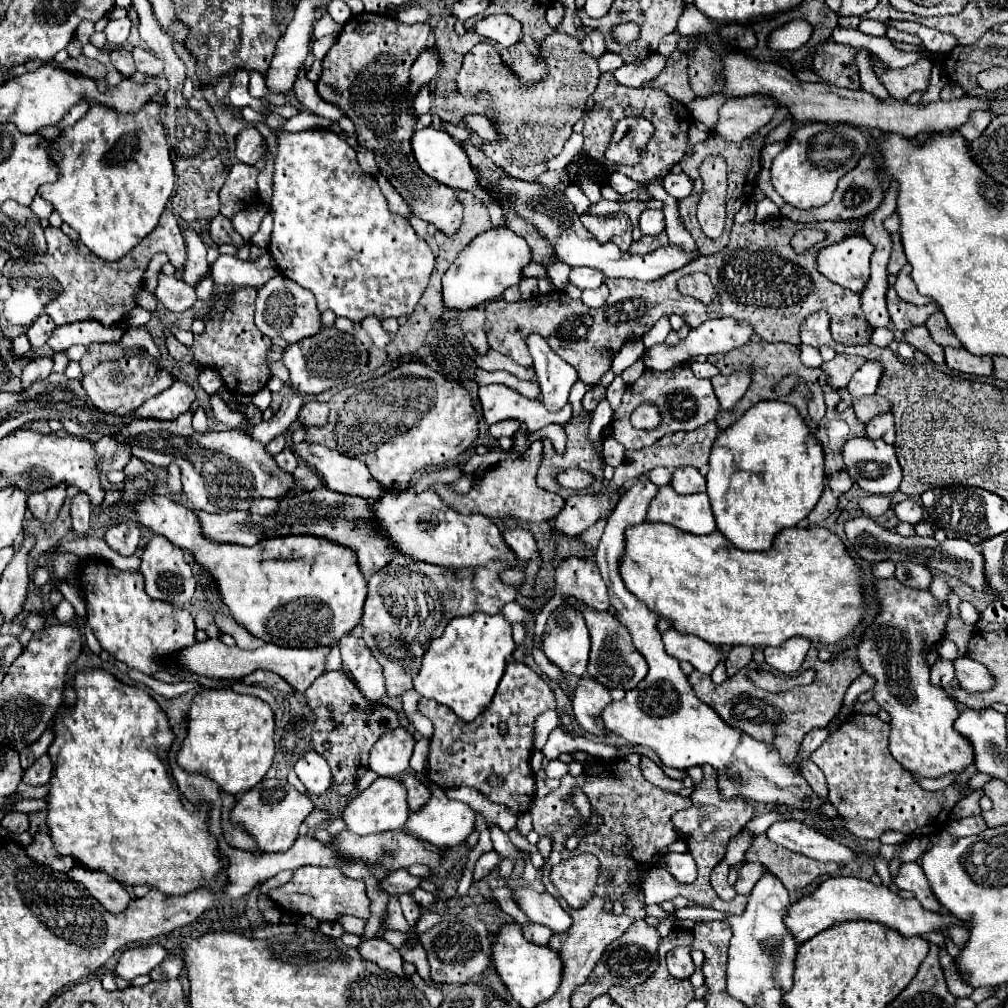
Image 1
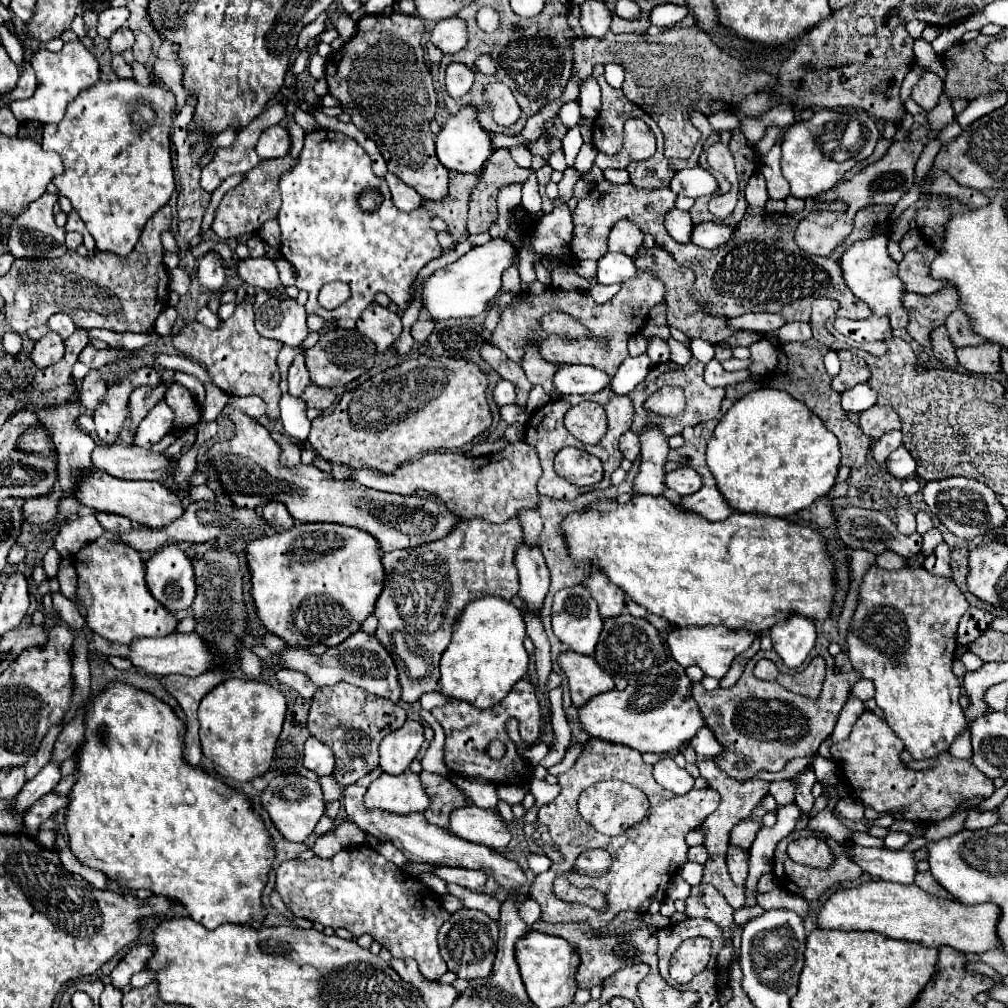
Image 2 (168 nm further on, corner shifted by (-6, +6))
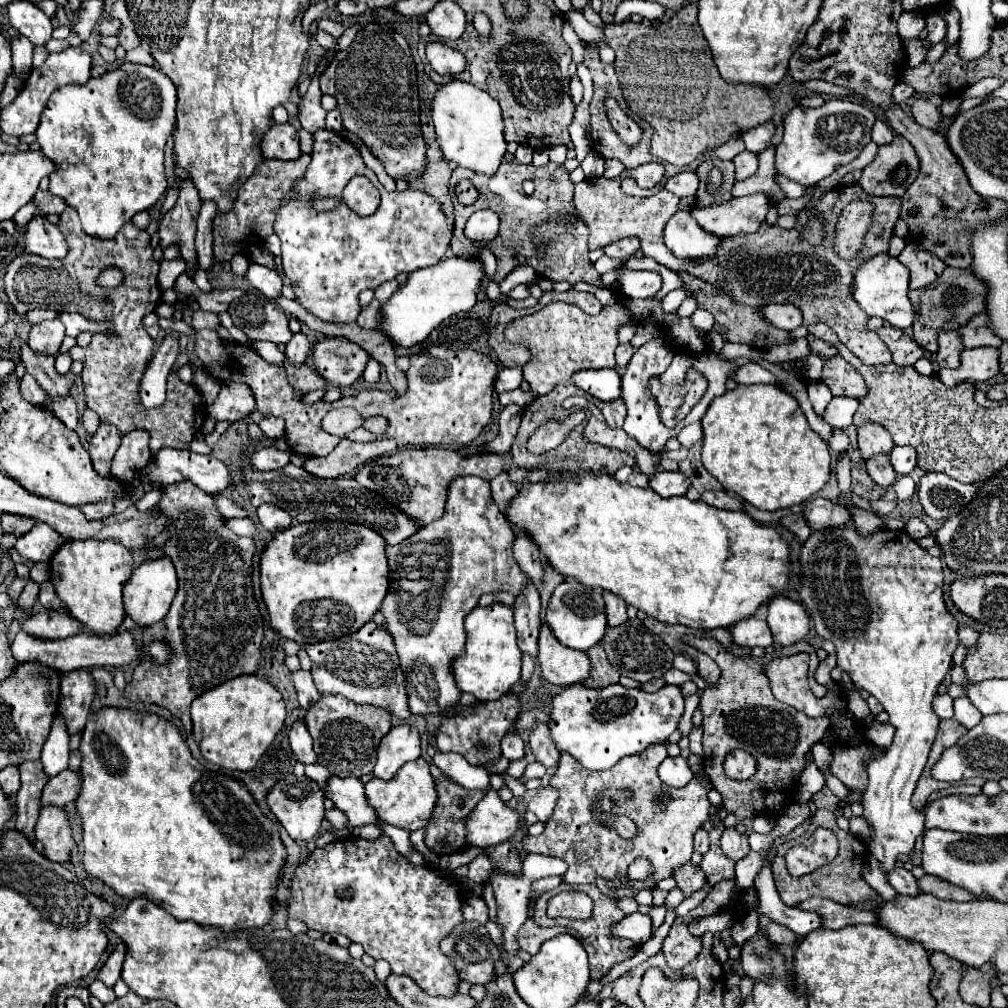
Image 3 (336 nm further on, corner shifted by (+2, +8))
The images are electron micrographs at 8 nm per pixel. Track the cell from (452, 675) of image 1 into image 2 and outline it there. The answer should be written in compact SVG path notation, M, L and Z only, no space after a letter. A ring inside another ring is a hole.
M499 597L475 599L453 623L451 643L439 663L441 679L437 693L467 701L477 709L493 707L527 673L529 655L523 647L523 639L525 623L517 607Z

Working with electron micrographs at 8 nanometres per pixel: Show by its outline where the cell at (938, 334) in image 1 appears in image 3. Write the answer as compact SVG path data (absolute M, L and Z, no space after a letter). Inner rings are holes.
M981 313L977 317L973 317L965 327L959 329L961 339L965 341L965 347L973 349L973 347L999 347L1003 343L1001 337L997 337L991 329L989 329L989 315Z

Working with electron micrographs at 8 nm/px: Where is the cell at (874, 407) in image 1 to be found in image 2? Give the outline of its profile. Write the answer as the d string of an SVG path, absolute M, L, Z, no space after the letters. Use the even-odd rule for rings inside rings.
M873 405L869 411L863 411L859 415L859 425L867 435L877 439L885 431L901 429L901 419L899 419L899 415L897 415L897 411L893 407Z

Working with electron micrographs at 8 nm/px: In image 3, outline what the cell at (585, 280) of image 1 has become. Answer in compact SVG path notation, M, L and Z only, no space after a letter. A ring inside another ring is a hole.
M623 265L617 267L617 279L621 281L623 293L631 299L647 299L655 297L655 293L661 289L663 281L657 273L653 271L631 271L625 269Z

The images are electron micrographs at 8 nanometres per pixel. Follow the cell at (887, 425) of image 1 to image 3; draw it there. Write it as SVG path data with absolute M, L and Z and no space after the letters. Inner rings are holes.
M879 455L879 457L869 459L867 471L869 471L871 479L881 487L891 487L897 479L897 473L893 471L893 467L889 463L889 455Z

